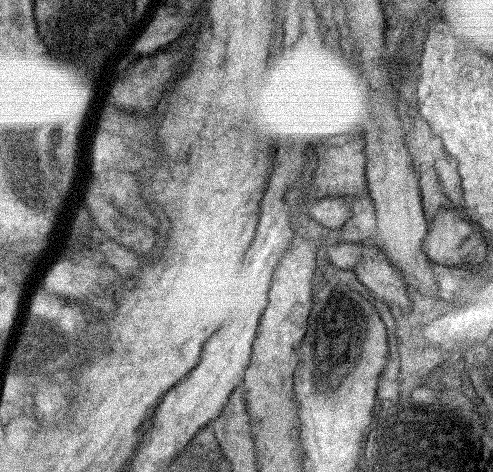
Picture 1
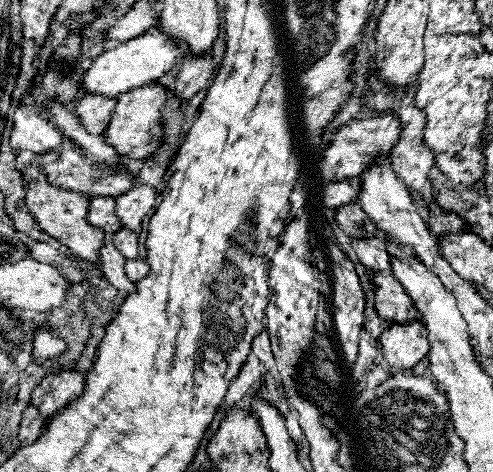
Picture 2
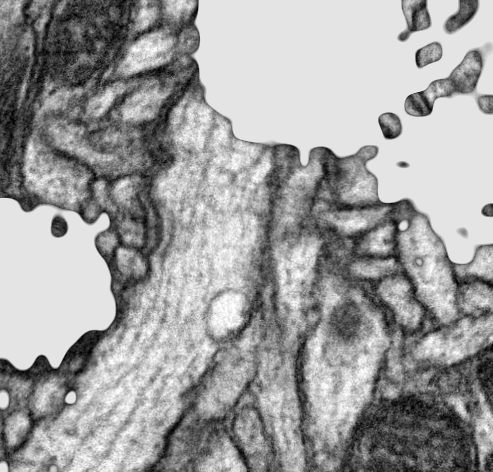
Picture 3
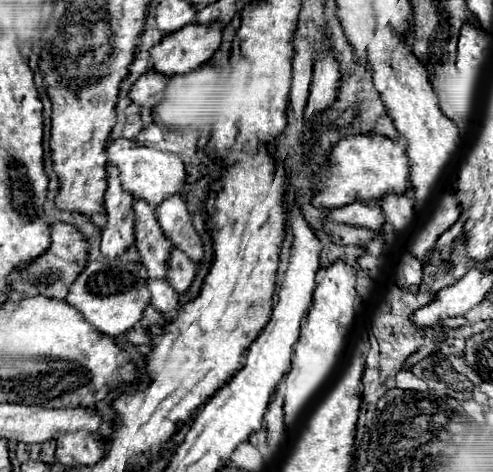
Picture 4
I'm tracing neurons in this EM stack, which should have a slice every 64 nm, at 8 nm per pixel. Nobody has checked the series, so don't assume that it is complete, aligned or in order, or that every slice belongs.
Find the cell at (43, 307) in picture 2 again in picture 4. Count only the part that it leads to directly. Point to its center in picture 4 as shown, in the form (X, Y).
(114, 297)

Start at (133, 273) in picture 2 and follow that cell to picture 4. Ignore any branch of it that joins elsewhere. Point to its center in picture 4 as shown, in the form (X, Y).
(163, 297)

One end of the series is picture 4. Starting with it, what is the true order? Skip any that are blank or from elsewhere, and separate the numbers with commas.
4, 1, 3, 2

